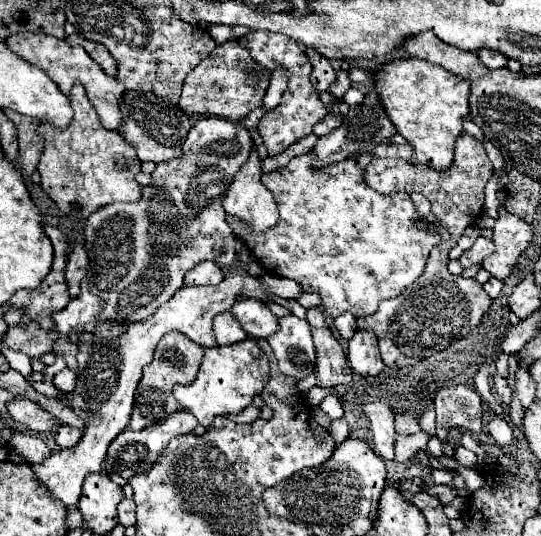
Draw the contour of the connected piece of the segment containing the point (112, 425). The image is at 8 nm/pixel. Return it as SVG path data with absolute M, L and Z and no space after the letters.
M231 275L225 277L215 287L183 287L179 289L167 303L163 303L149 319L143 323L97 323L97 331L93 331L91 343L81 343L81 335L69 337L71 343L79 345L77 353L77 387L71 395L73 411L87 423L83 429L83 437L79 445L73 449L59 449L59 453L51 453L45 461L33 463L31 469L39 487L45 487L47 493L63 503L77 505L81 497L81 485L85 475L97 473L103 467L107 447L115 435L119 435L131 417L133 395L141 381L141 369L153 361L153 351L163 335L171 331L179 331L201 347L217 347L213 335L213 319L215 315L227 311L239 297L253 299L273 299L279 305L287 305L285 299L273 297L265 293L259 285L257 277L251 275Z

